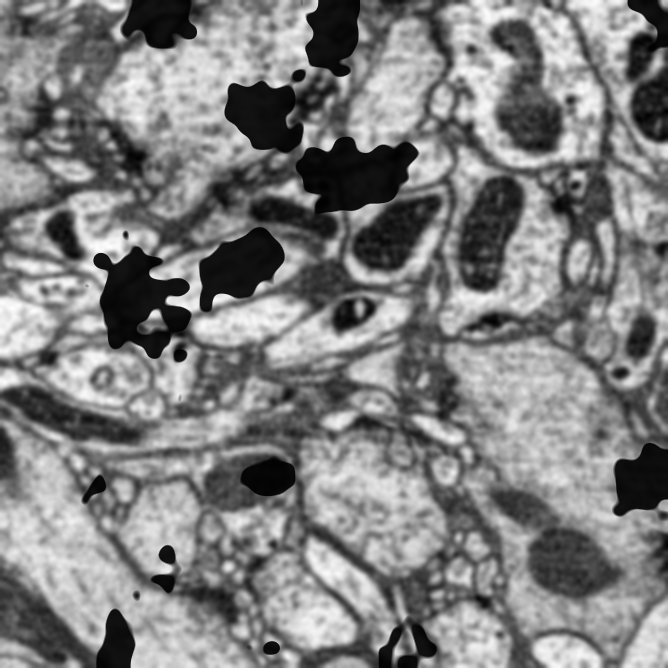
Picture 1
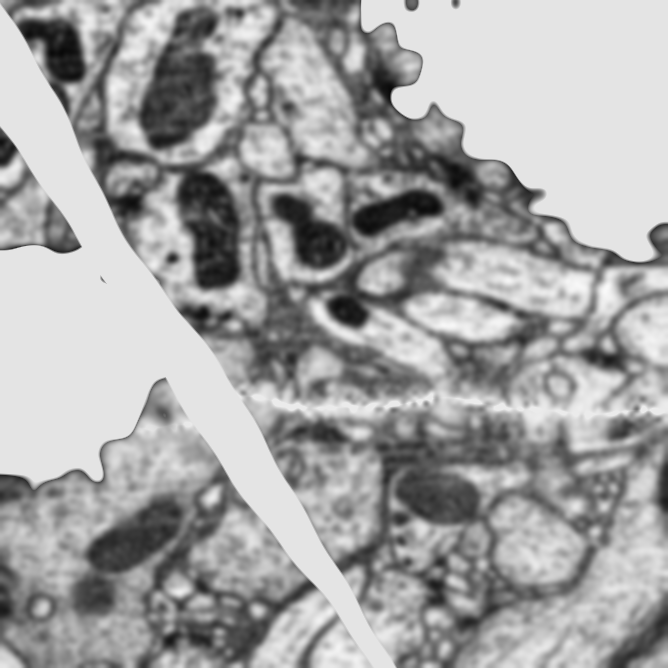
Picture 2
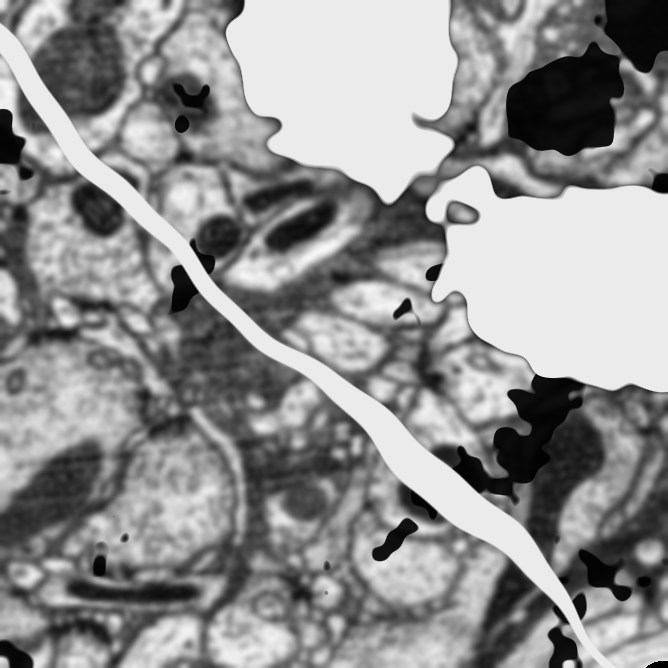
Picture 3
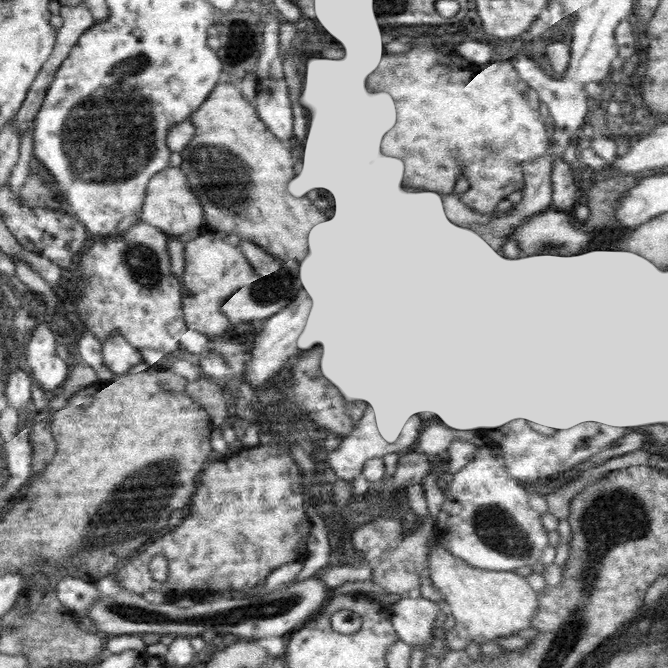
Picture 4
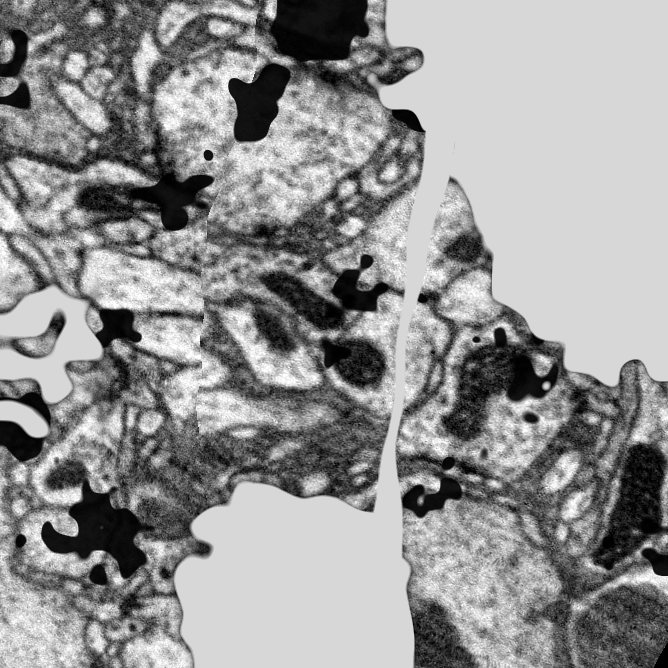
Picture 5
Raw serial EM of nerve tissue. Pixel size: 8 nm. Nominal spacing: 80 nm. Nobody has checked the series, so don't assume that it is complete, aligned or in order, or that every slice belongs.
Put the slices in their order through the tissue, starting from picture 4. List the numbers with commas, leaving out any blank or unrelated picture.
4, 3, 5, 2, 1

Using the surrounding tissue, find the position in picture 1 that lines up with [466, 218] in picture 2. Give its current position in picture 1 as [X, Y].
[228, 225]

